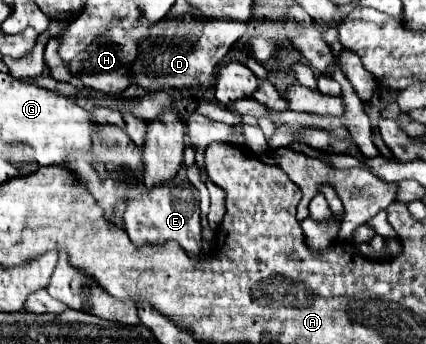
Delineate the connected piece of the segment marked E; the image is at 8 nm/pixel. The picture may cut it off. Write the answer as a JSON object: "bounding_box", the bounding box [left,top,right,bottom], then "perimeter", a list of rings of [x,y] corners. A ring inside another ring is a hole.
{"bounding_box":[123,178,205,262],"perimeter":[[[127,178],[127,184],[129,184],[127,192],[129,206],[123,220],[133,244],[145,246],[145,244],[177,242],[191,260],[199,262],[205,258],[201,224],[199,224],[199,192],[191,184],[175,180],[171,186],[165,184],[165,188],[159,188],[157,192],[145,192],[131,178]]]}

